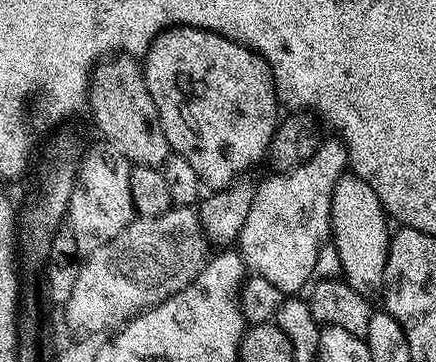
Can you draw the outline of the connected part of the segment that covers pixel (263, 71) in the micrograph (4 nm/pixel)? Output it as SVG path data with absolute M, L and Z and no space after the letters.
M176 25L172 29L163 29L161 35L155 37L154 42L150 44L150 50L147 51L144 58L144 72L146 74L146 86L152 95L152 103L156 103L156 111L160 115L160 127L164 127L164 135L168 139L171 150L177 156L188 159L188 163L192 163L196 175L200 175L203 186L207 190L217 191L226 188L233 181L237 181L239 177L249 174L251 172L250 168L261 157L263 160L267 156L274 128L278 126L280 120L280 112L278 113L280 102L277 93L274 91L274 76L272 71L265 59L255 50L249 49L247 45L236 43L227 37L221 37L219 33L213 33L207 29Z

